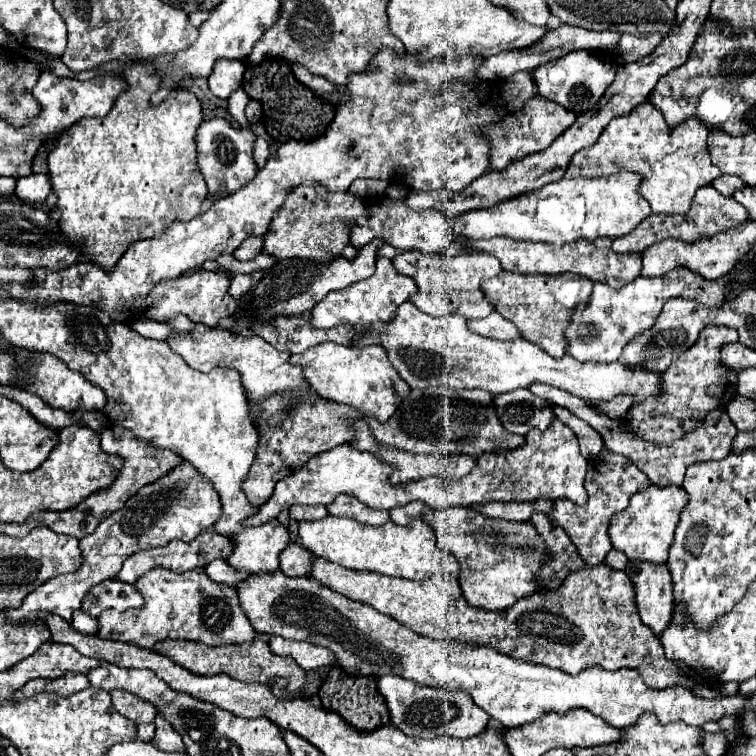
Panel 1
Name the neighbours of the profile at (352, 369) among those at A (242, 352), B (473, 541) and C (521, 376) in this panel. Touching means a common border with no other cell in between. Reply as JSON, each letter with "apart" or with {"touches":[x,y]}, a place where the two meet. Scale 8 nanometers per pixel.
{"A":{"touches":[302,371]},"B":"apart","C":{"touches":[360,347]}}

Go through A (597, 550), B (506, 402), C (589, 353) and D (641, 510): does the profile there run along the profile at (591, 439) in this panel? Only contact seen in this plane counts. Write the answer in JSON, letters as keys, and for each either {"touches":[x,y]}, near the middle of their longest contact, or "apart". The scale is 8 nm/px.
{"A":{"touches":[596,455]},"B":{"touches":[554,411]},"C":"apart","D":"apart"}

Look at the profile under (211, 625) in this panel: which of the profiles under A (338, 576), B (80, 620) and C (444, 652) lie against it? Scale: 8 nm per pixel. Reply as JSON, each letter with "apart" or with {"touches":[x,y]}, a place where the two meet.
{"A":"apart","B":{"touches":[98,626]},"C":{"touches":[244,611]}}

